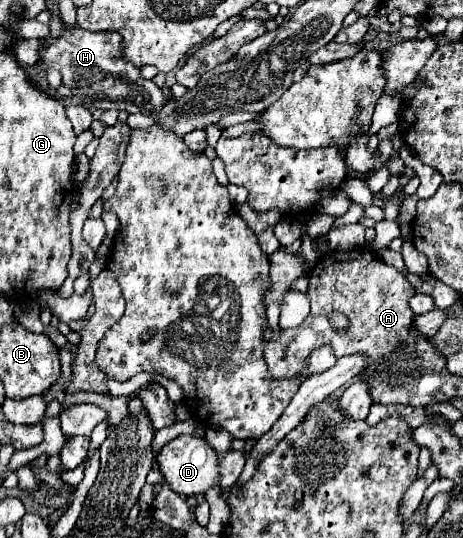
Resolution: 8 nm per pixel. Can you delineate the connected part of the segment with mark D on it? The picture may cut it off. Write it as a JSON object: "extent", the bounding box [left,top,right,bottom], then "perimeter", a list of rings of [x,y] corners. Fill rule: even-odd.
{"extent":[155,435,219,495],"perimeter":[[[179,435],[161,447],[155,455],[155,465],[169,483],[169,487],[179,495],[199,495],[219,483],[219,461],[217,453],[207,445],[203,437],[195,435]]]}

